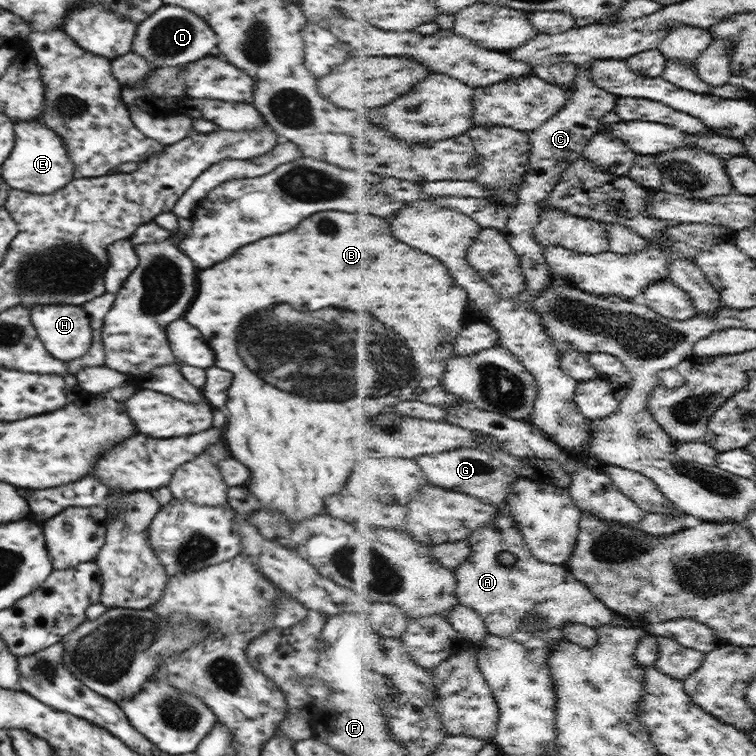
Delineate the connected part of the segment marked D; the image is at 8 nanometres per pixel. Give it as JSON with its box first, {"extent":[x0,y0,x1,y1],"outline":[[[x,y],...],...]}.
{"extent":[131,4,218,66],"outline":[[[163,4],[148,20],[136,27],[131,51],[145,58],[152,66],[182,66],[210,56],[216,51],[218,37],[212,27],[194,12],[186,8]]]}

